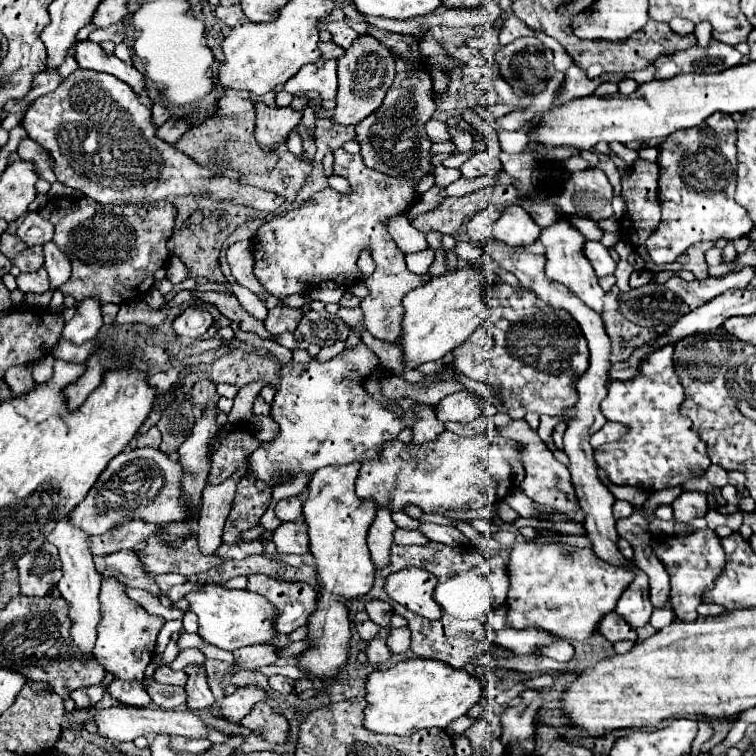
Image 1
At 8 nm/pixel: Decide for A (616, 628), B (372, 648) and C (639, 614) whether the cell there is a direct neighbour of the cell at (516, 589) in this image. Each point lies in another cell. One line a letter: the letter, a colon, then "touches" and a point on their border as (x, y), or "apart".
A: touches (602, 618)
B: apart
C: touches (624, 589)

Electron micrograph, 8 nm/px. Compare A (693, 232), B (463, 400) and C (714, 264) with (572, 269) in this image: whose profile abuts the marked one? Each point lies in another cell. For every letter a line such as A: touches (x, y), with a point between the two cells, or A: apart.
A: apart
B: apart
C: apart

